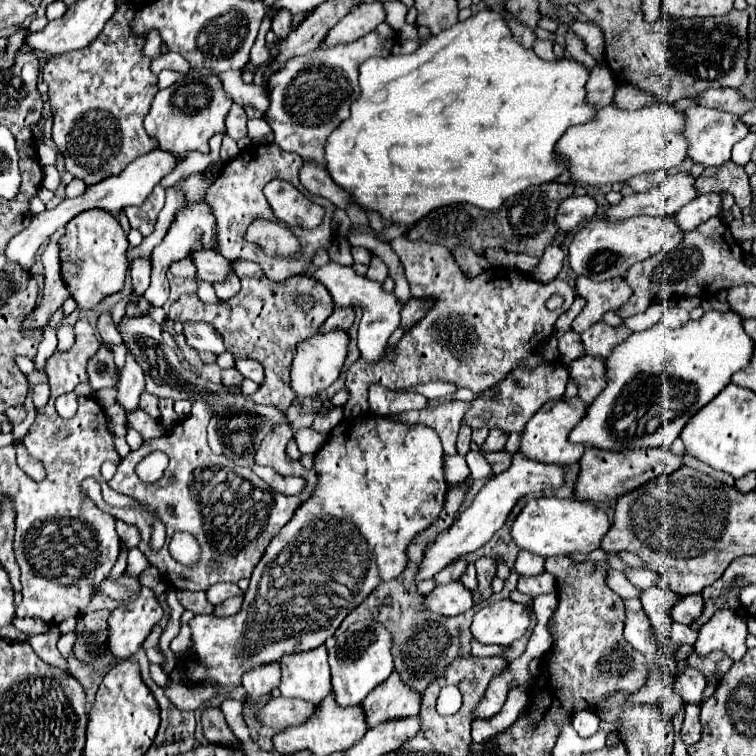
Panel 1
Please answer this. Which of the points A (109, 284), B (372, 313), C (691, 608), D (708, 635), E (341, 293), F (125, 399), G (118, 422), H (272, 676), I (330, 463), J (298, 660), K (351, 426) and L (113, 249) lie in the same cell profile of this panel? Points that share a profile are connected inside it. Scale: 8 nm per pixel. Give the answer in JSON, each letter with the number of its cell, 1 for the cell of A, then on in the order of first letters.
{"A":1,"B":2,"C":3,"D":4,"E":2,"F":5,"G":6,"H":7,"I":8,"J":9,"K":8,"L":1}

